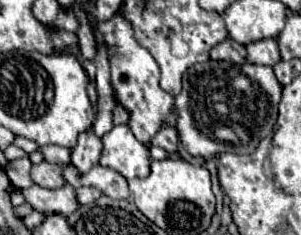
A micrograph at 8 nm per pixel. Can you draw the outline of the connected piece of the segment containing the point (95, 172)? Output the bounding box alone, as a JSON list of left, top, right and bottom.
[63,166,129,198]

